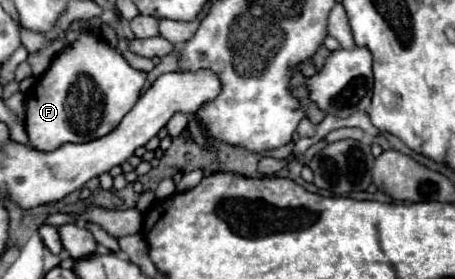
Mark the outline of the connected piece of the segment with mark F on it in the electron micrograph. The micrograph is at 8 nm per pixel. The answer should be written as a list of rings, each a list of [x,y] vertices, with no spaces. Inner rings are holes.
[[[80,29],[78,37],[66,43],[56,53],[46,73],[42,73],[40,79],[36,79],[36,83],[26,93],[24,125],[30,145],[42,151],[54,151],[62,143],[88,143],[108,135],[122,121],[122,117],[134,107],[144,89],[144,83],[146,73],[130,67],[118,49],[110,47],[98,33]]]

